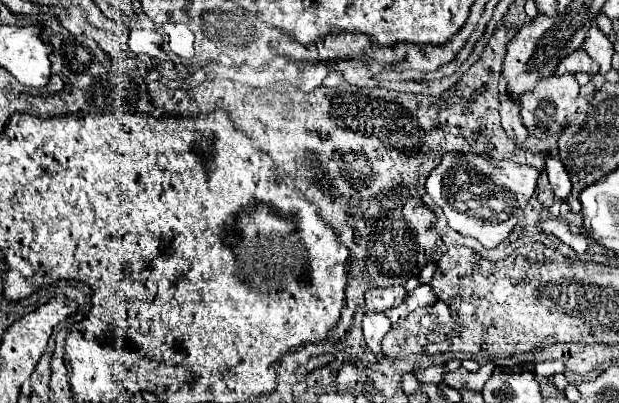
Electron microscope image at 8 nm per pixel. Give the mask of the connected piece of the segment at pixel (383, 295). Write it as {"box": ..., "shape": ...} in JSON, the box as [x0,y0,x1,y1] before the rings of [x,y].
{"box":[365,286,407,312],"shape":[[[403,286],[393,288],[373,288],[365,294],[365,312],[385,312],[399,306],[405,300],[407,292]]]}

